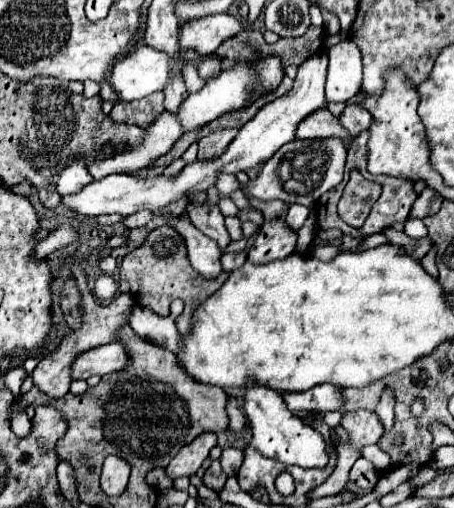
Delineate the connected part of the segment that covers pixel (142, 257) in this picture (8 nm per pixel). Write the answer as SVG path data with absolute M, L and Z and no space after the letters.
M160 226L148 234L142 246L132 250L124 256L120 262L120 280L126 280L130 284L130 294L136 302L142 306L154 310L158 316L170 314L170 304L174 300L184 300L184 312L176 318L176 328L180 334L190 332L190 318L192 312L200 302L210 298L220 286L227 280L229 273L222 271L217 279L208 280L202 278L188 262L184 242L180 240L180 234L176 234L170 226Z

